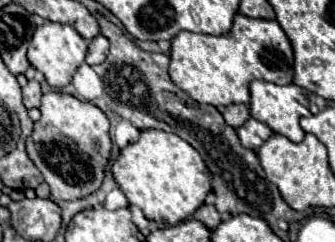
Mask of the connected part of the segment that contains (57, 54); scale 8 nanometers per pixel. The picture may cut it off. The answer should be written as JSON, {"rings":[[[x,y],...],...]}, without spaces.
{"rings":[[[44,22],[42,26],[36,28],[36,32],[32,36],[32,44],[28,48],[28,60],[36,70],[40,70],[46,76],[46,82],[52,88],[64,88],[72,82],[72,76],[84,62],[86,50],[88,50],[88,40],[84,40],[72,26]]]}

